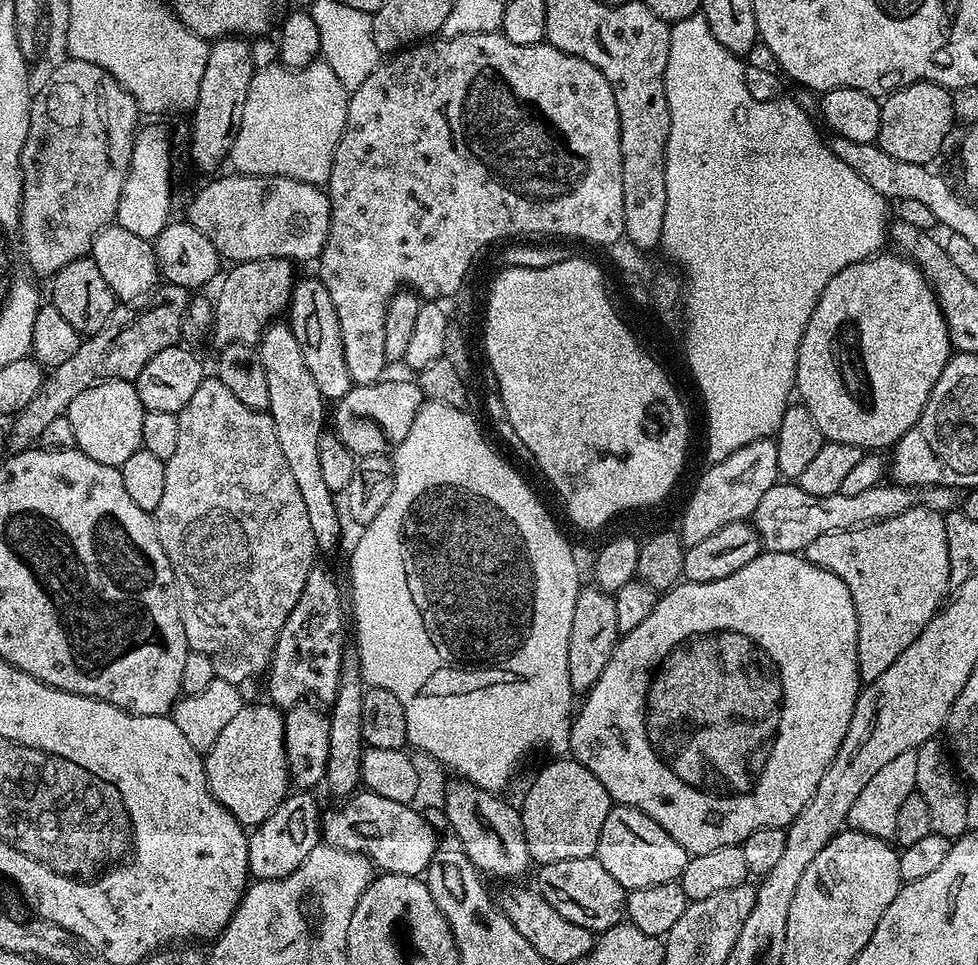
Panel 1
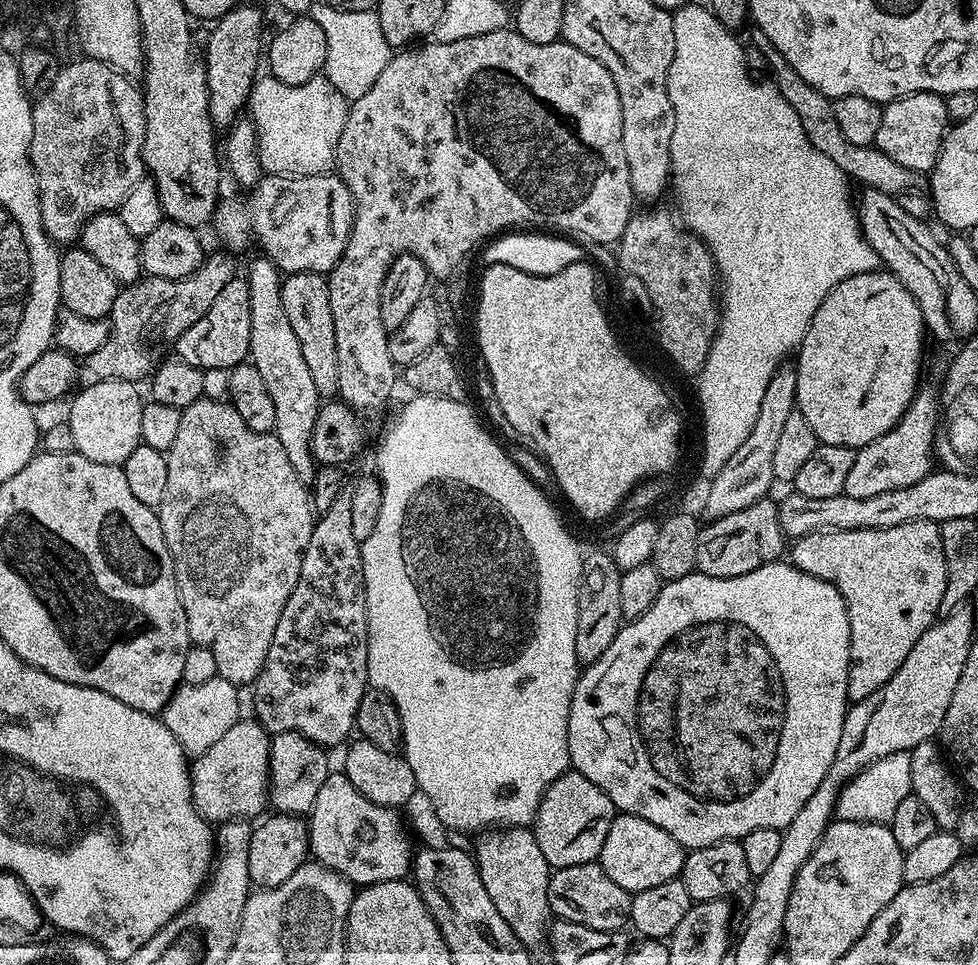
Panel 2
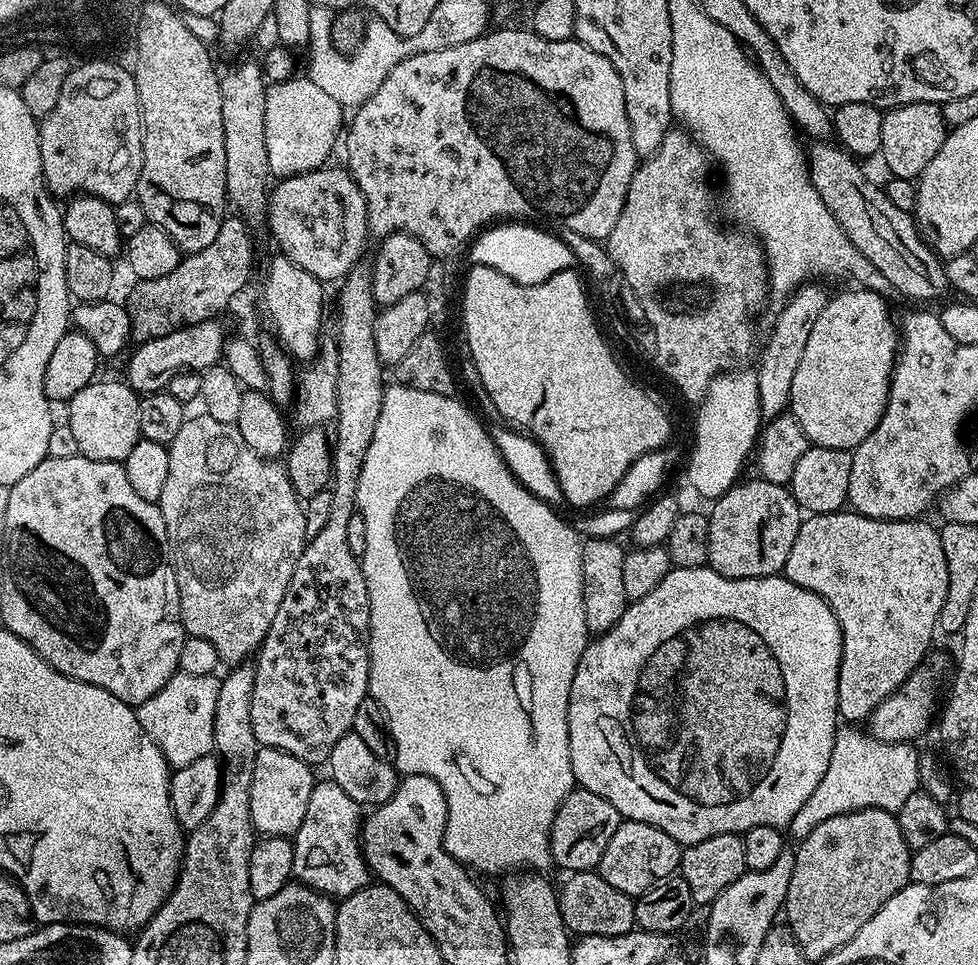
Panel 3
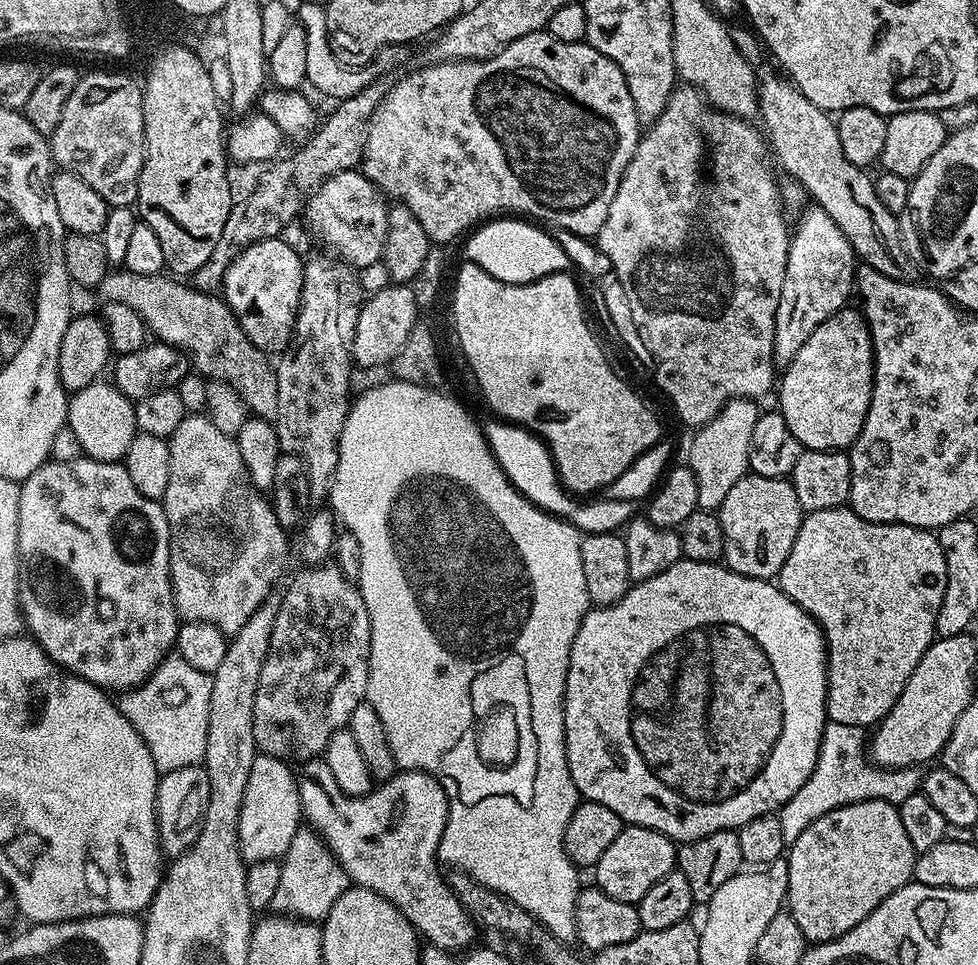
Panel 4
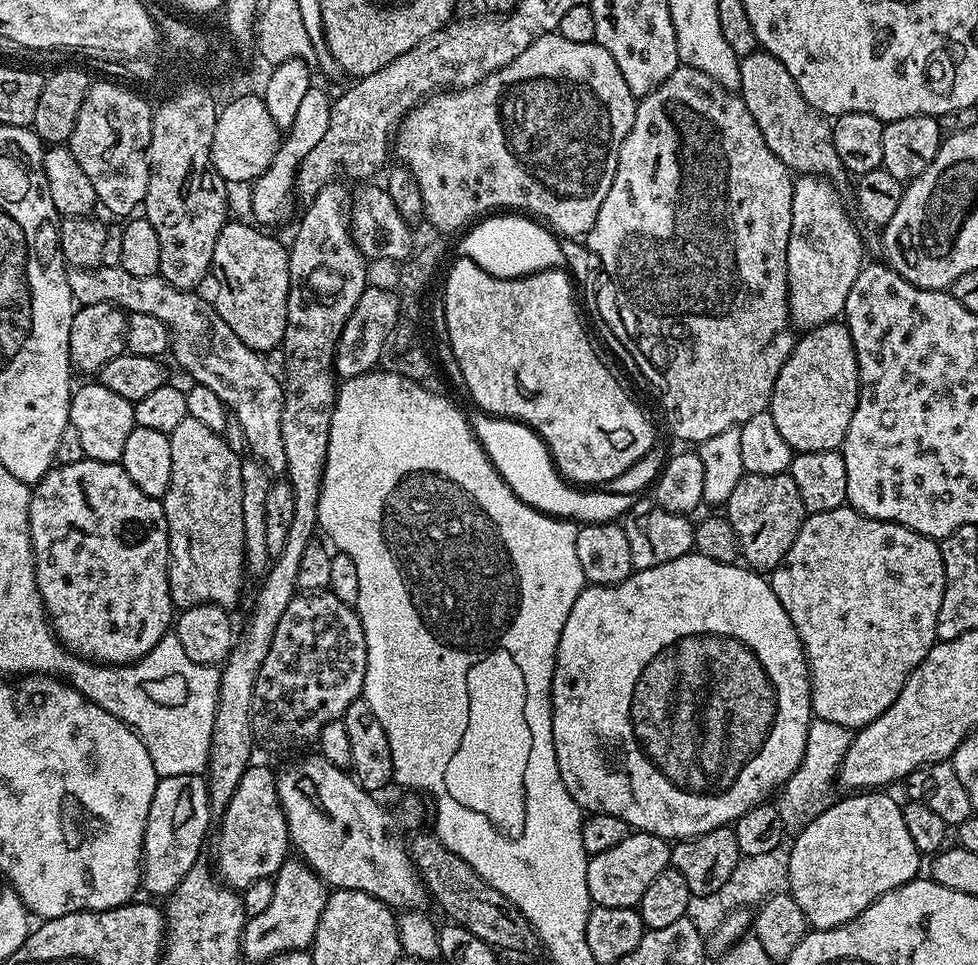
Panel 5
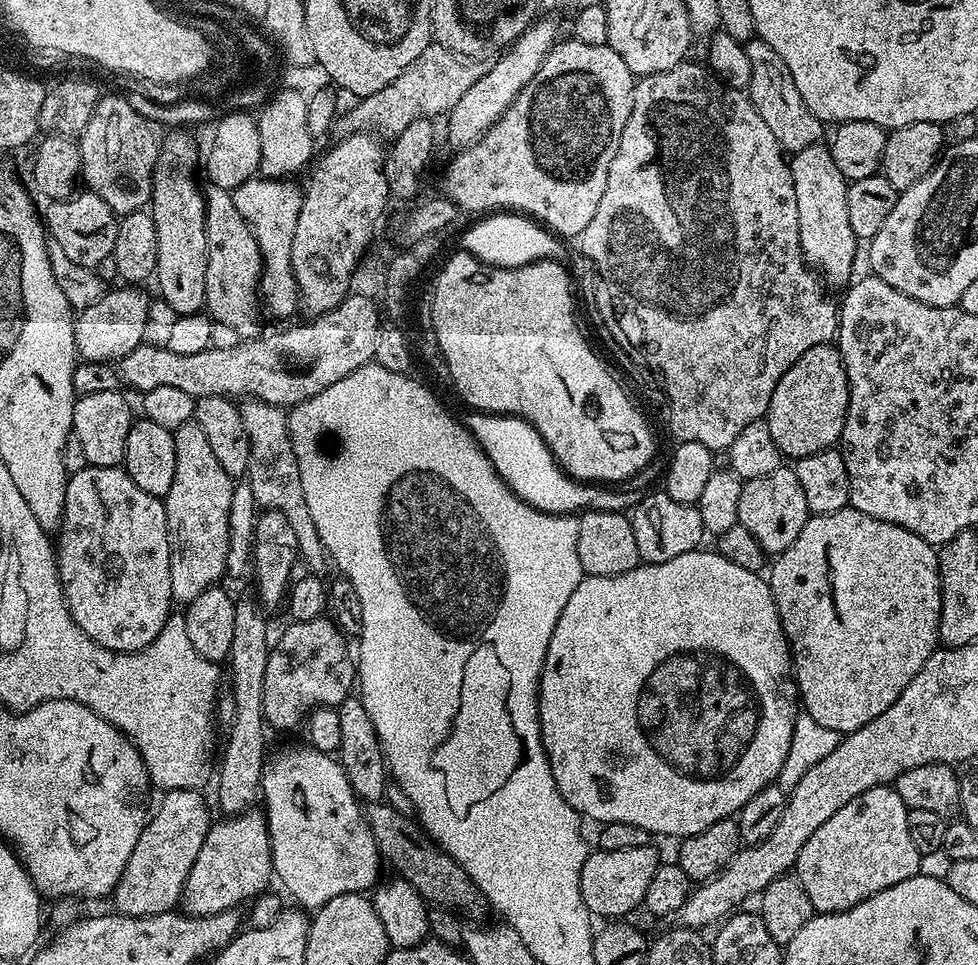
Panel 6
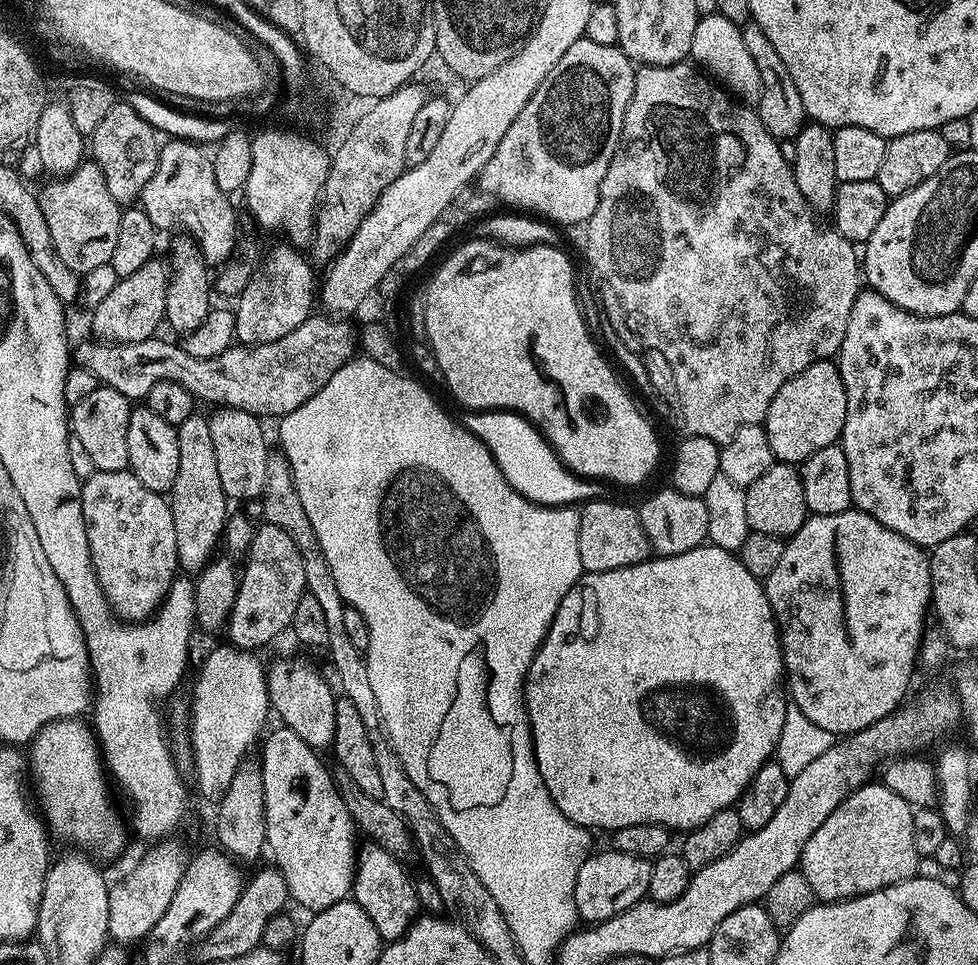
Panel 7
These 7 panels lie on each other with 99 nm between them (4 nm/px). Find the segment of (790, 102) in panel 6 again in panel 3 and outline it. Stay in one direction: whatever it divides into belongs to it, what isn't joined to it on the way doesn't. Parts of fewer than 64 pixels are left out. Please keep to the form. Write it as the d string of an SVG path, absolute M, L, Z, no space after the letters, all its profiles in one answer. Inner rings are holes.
M816 142L811 146L813 148L809 147L806 152L808 173L814 182L814 190L818 190L818 198L822 198L822 202L826 202L826 210L830 210L830 214L834 214L834 218L838 222L838 226L842 226L846 238L850 238L850 242L854 242L854 246L858 246L858 250L862 250L862 254L866 258L870 258L870 262L874 262L877 270L892 283L893 289L897 293L900 291L902 295L909 296L912 300L936 300L943 292L947 293L949 291L948 279L944 273L941 257L928 247L915 219L909 213L898 210L898 206L894 206L894 202L890 202L883 187L879 183L876 185L856 165L859 163L854 159L852 153L845 152L843 148L832 142Z

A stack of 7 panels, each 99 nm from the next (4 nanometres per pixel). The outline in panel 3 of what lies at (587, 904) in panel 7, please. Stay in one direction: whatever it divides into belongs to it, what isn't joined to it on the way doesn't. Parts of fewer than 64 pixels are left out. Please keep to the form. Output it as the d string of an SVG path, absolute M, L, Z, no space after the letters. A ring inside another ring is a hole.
M624 820L618 830L614 830L614 838L610 838L606 854L602 854L598 871L614 890L622 890L622 894L635 898L679 869L681 851L681 845L670 838L670 834L646 822Z

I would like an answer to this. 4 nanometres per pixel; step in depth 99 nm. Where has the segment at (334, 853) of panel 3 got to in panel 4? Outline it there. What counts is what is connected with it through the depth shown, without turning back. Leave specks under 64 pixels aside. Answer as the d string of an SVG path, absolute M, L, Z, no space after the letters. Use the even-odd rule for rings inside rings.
M301 828L280 861L282 874L278 890L274 893L271 911L282 916L323 922L330 914L330 906L334 906L334 902L338 902L338 898L342 898L342 894L350 886L346 870L336 861L336 855L316 832L310 828Z

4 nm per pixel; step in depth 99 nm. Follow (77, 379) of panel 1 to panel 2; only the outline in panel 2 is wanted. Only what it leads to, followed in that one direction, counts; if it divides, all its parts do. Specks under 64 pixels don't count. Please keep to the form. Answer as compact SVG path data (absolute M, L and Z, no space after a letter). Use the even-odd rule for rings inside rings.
M219 251L213 256L212 253L205 255L198 270L186 278L171 280L145 275L135 284L121 287L114 298L105 344L79 361L79 383L94 386L111 380L140 382L144 375L145 379L157 363L160 347L163 344L175 345L178 337L186 334L186 330L190 330L190 326L194 326L210 306L214 306L214 298L218 298L222 286L234 279L232 260L228 257L231 255L227 251Z

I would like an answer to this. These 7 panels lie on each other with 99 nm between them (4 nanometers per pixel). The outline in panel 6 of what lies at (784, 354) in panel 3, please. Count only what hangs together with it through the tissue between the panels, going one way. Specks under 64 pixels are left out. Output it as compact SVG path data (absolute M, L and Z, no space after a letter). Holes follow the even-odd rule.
M827 143L811 144L791 157L794 198L798 201L798 238L808 267L822 277L825 285L843 289L853 279L858 241L850 230L846 194L850 181L838 170Z

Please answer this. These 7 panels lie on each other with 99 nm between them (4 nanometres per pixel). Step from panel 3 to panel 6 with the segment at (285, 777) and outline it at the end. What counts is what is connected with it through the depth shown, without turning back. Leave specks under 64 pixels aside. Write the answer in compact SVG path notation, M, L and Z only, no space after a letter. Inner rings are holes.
M249 810L238 816L220 818L209 827L206 842L202 842L202 850L198 850L194 866L190 866L182 904L194 916L239 909L243 900L251 901L265 891L269 887L268 879L271 881L273 876L267 815L260 810Z

